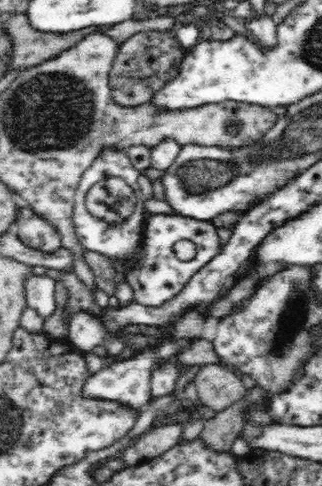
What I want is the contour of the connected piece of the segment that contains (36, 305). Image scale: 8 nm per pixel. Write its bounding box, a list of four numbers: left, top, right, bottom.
[27,274,56,317]

